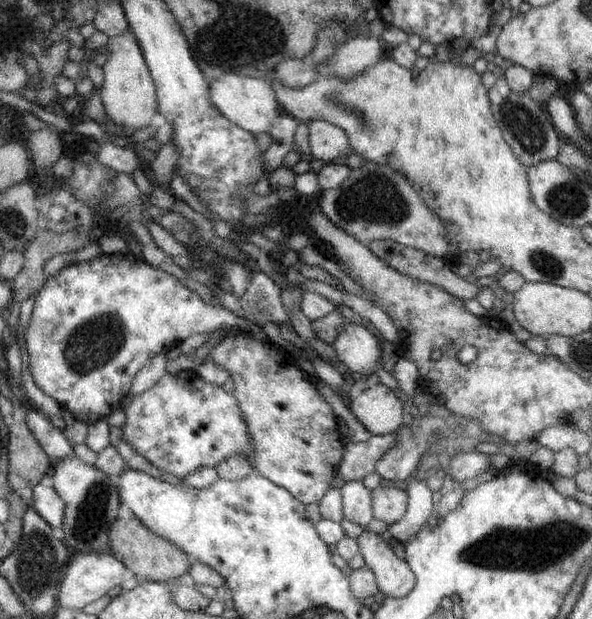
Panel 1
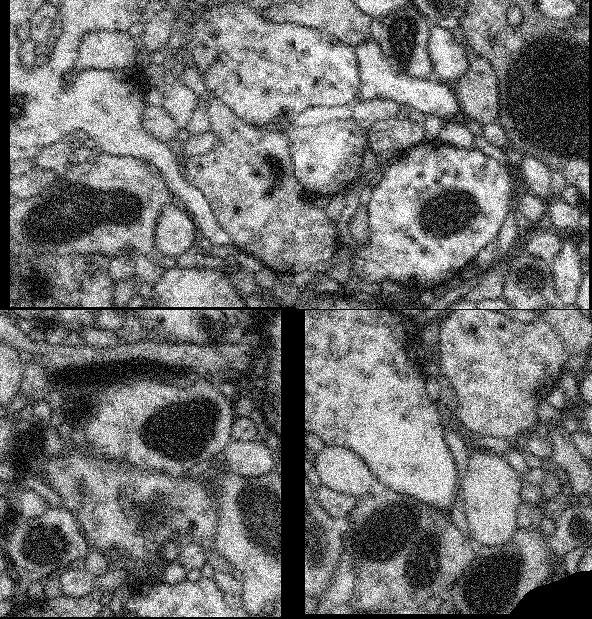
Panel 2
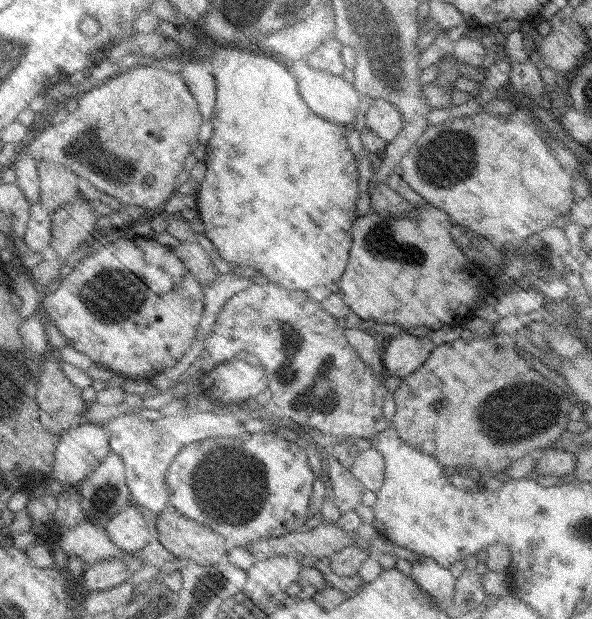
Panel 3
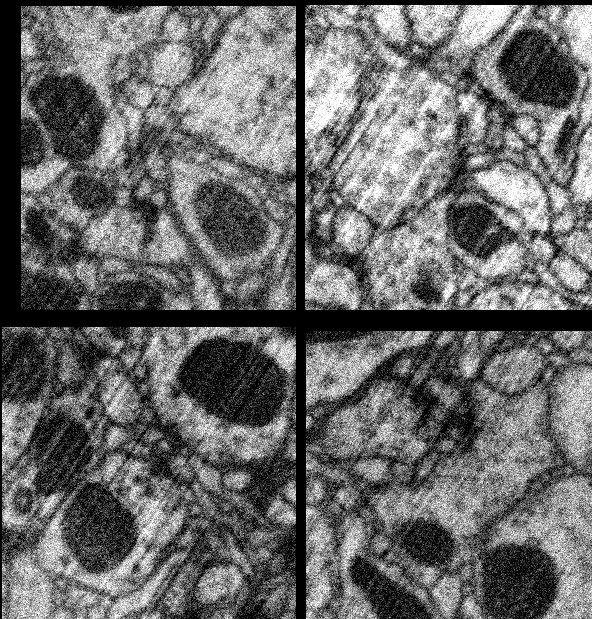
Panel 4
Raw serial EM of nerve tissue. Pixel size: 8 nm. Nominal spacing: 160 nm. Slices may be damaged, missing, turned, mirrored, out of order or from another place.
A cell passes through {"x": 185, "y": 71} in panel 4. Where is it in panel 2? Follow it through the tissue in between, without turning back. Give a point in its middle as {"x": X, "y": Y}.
{"x": 342, "y": 471}

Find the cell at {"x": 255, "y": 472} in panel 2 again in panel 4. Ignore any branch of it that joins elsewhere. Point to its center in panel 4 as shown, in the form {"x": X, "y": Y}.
{"x": 447, "y": 591}

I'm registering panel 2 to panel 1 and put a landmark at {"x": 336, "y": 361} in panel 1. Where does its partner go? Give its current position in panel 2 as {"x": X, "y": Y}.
{"x": 211, "y": 264}

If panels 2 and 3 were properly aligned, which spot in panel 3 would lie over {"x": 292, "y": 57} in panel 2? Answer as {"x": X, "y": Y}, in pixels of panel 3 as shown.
{"x": 242, "y": 494}

